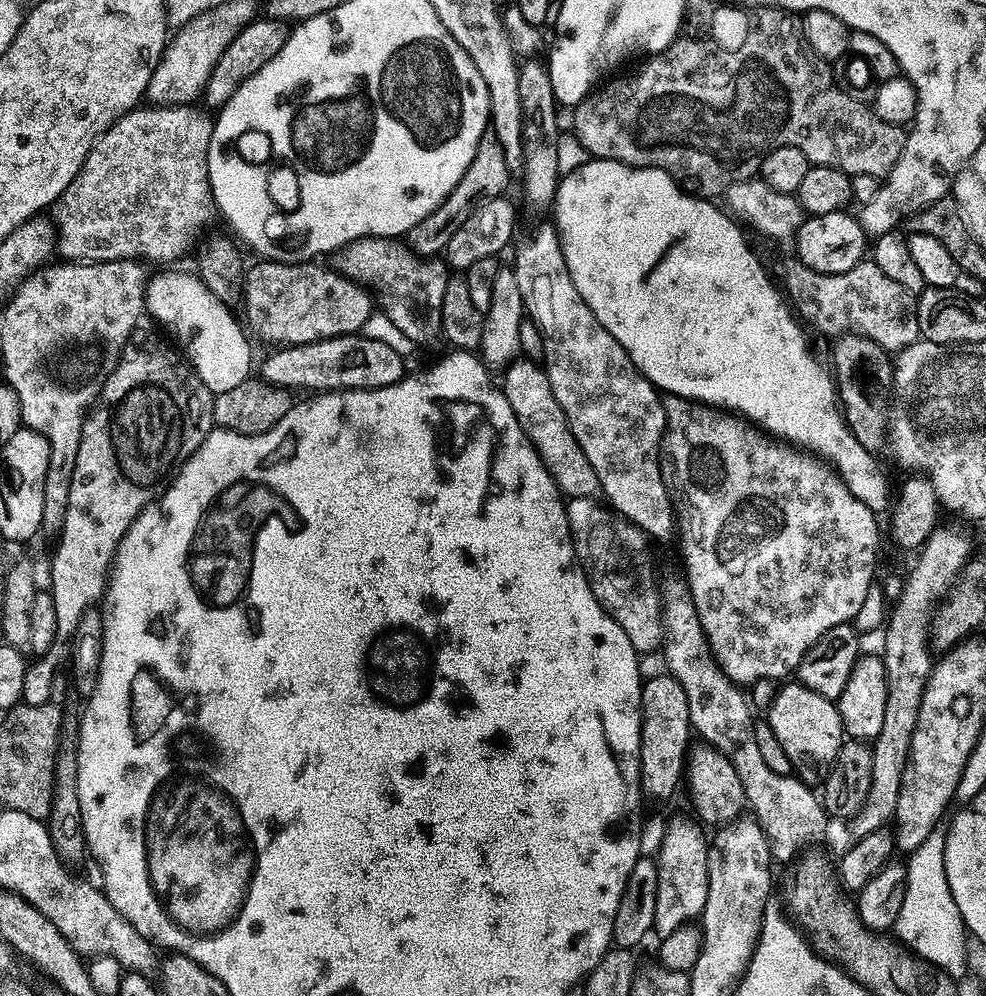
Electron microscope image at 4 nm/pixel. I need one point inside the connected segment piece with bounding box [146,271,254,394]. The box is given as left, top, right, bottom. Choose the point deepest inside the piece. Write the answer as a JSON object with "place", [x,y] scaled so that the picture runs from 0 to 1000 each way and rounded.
{"place":[213,339]}

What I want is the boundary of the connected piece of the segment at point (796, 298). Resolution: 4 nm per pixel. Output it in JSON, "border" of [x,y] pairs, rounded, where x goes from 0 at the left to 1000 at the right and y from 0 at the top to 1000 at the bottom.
{"border":[[[800,255],[796,261],[788,263],[785,277],[797,294],[806,316],[816,317],[836,337],[876,337],[902,355],[912,354],[914,349],[934,340],[929,318],[930,298],[911,287],[911,283],[899,279],[883,259],[873,261],[854,275],[838,275],[822,271],[822,267]]]}

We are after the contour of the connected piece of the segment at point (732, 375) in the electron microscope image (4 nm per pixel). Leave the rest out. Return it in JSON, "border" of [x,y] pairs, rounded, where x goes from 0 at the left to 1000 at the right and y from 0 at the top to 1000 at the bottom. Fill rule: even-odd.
{"border":[[[596,159],[593,162],[593,165],[586,166],[577,177],[576,174],[569,176],[568,185],[564,188],[562,224],[568,235],[568,246],[570,255],[574,259],[576,274],[578,279],[582,279],[582,287],[586,287],[586,295],[590,295],[590,303],[594,303],[602,319],[606,319],[606,323],[611,323],[611,327],[615,327],[615,331],[619,331],[619,335],[627,339],[631,351],[635,351],[639,363],[643,363],[645,370],[670,395],[690,398],[693,402],[721,408],[726,412],[737,412],[747,419],[756,418],[757,421],[772,426],[781,437],[788,438],[791,442],[800,442],[801,445],[825,454],[825,456],[819,455],[825,459],[837,458],[848,469],[847,477],[851,485],[860,490],[862,496],[868,498],[869,502],[873,502],[885,512],[892,512],[897,505],[900,507],[903,502],[901,486],[888,472],[889,459],[878,456],[876,451],[869,447],[850,405],[848,384],[843,372],[837,366],[835,369],[831,359],[824,354],[824,349],[819,346],[819,341],[809,325],[811,323],[805,318],[800,304],[793,298],[780,270],[779,273],[775,270],[774,263],[767,258],[766,251],[759,246],[759,241],[755,238],[756,230],[743,221],[733,208],[725,209],[722,206],[725,204],[721,200],[695,193],[683,177],[671,171],[644,169],[622,161]]]}

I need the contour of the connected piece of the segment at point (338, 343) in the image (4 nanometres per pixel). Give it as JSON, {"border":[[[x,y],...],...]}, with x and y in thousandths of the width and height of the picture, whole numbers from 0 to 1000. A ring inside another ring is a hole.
{"border":[[[368,335],[297,345],[277,353],[280,354],[270,358],[265,365],[263,362],[263,381],[279,390],[309,390],[312,396],[344,394],[354,390],[386,390],[404,384],[412,377],[412,361],[404,355],[404,351],[396,351],[396,347],[379,343],[379,339],[371,339]]]}

